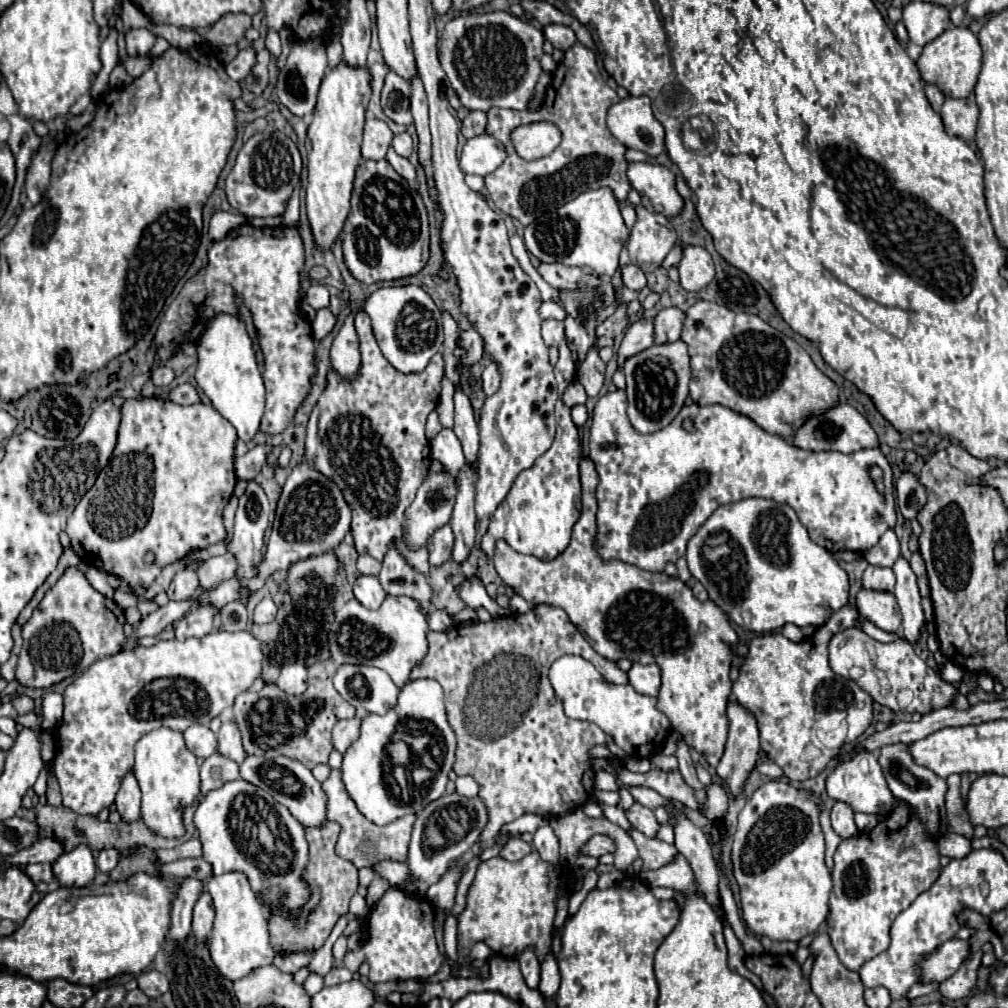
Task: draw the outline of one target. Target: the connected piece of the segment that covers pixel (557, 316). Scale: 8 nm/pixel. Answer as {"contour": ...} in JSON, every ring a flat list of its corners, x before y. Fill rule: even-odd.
{"contour":[[542,302,542,306,540,306,540,316,546,320,546,318,554,318,554,320,566,320,566,316,568,316,568,312,562,308,562,306,558,306,556,302]]}

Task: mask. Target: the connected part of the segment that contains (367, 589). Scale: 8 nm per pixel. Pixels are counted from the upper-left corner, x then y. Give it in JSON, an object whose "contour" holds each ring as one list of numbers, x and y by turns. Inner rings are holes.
{"contour":[[358,576,354,582,354,596,362,606,376,610,384,602,386,592,376,576]]}

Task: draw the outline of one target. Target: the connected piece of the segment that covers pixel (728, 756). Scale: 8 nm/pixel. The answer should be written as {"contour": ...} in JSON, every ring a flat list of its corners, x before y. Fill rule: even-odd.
{"contour":[[728,702,726,714,730,722,728,742,716,772,728,784,732,794,740,794,748,772,756,766,758,760,758,724,748,710,738,706,738,702]]}

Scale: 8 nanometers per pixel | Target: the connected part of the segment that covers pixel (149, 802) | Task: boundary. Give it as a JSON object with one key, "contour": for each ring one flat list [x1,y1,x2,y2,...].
{"contour":[[158,728,150,734,142,736,136,742,136,764,134,764,134,776,138,780,138,786,142,790,142,820,154,834,162,834,164,838,182,838,184,836,184,810,196,802,200,796,200,776,198,776,198,762,196,756,190,754,190,750,184,744,182,732,174,732,170,728]]}

